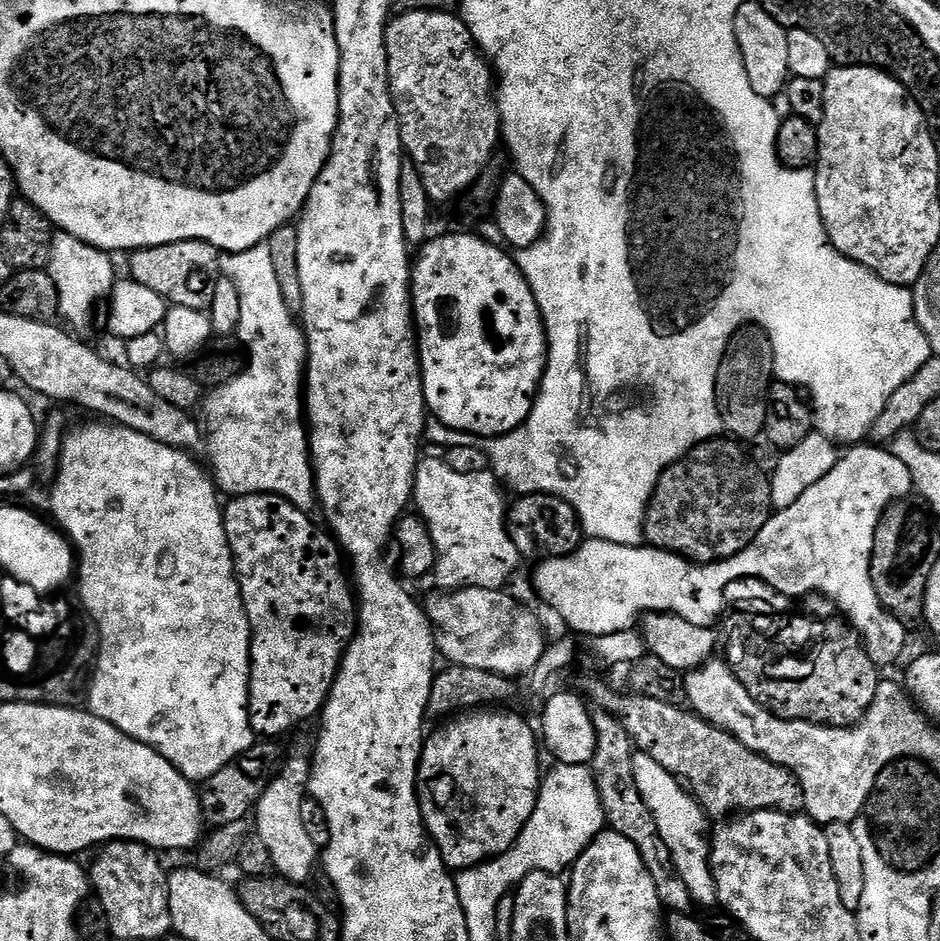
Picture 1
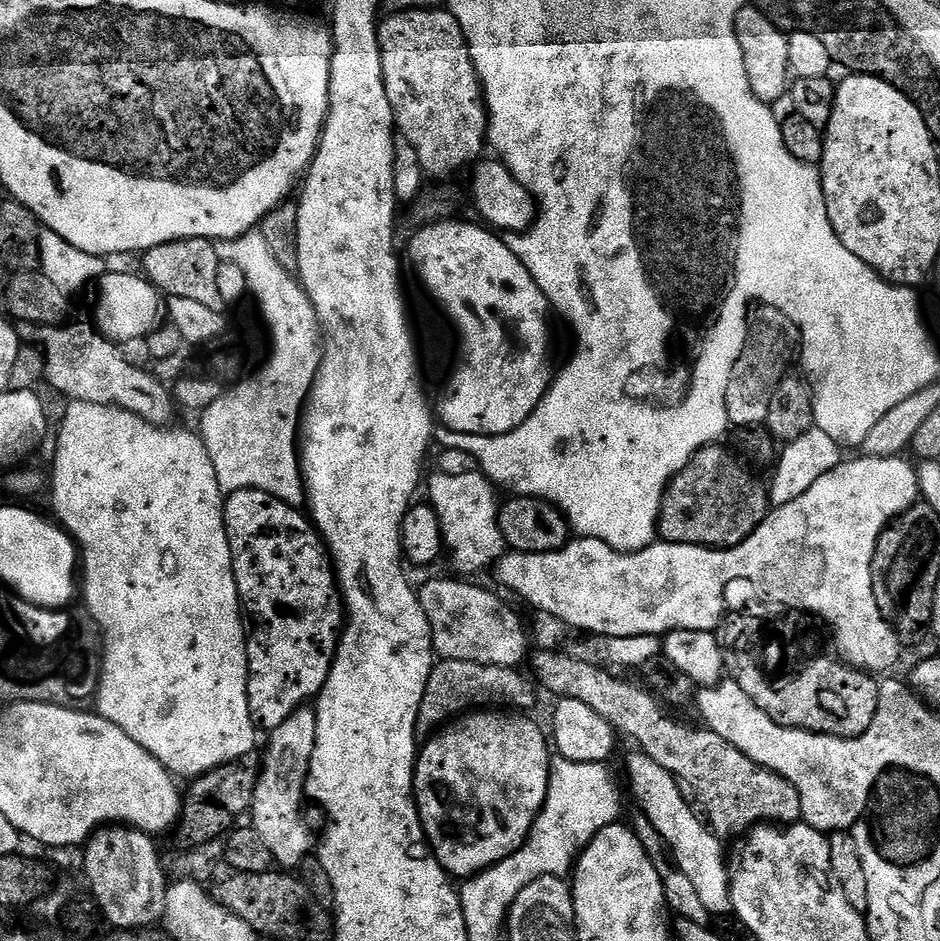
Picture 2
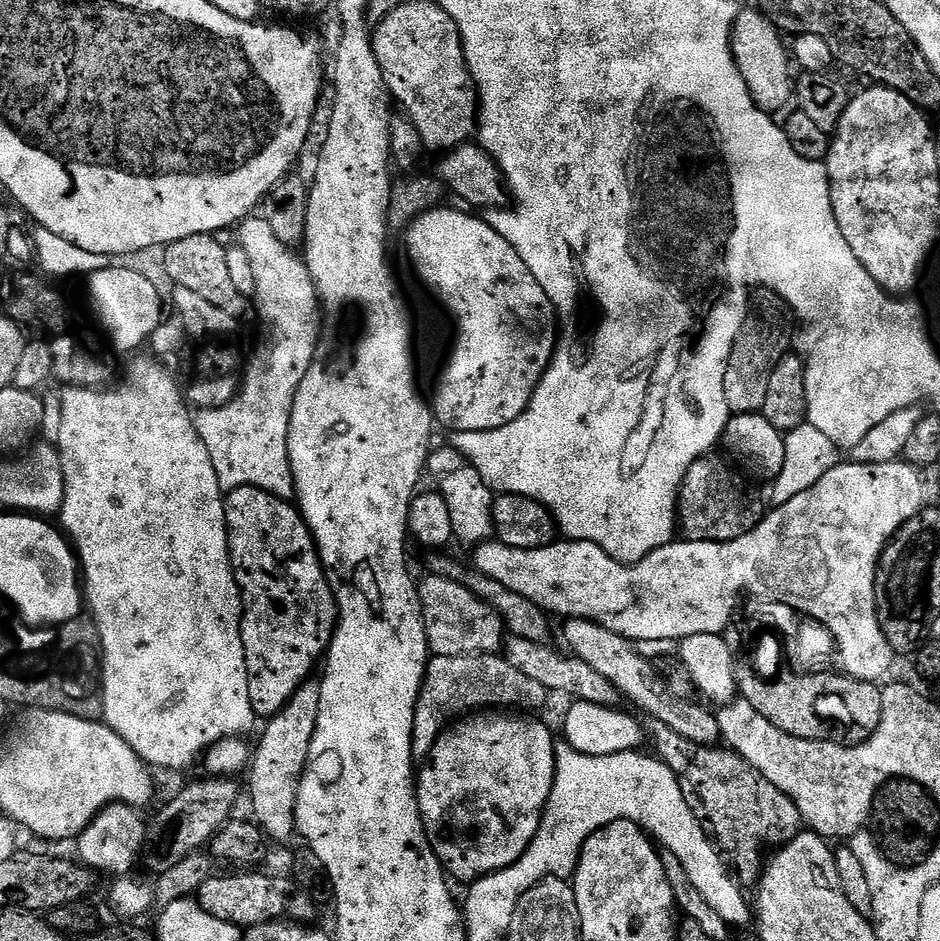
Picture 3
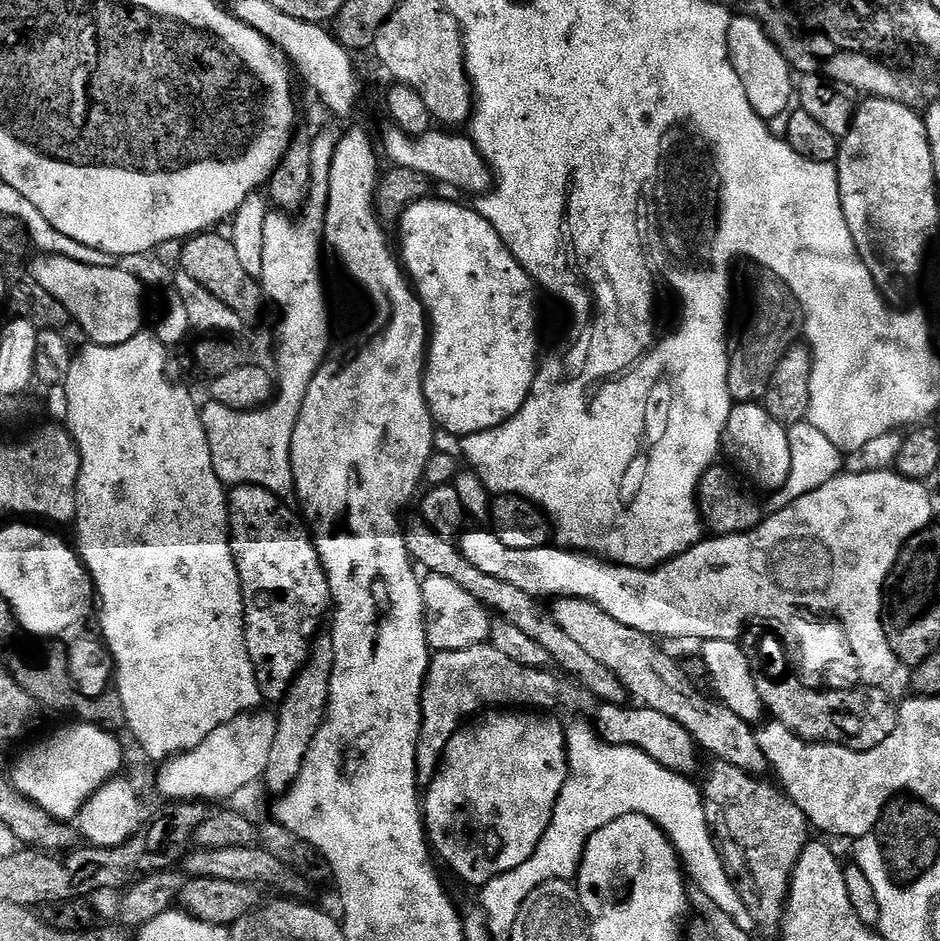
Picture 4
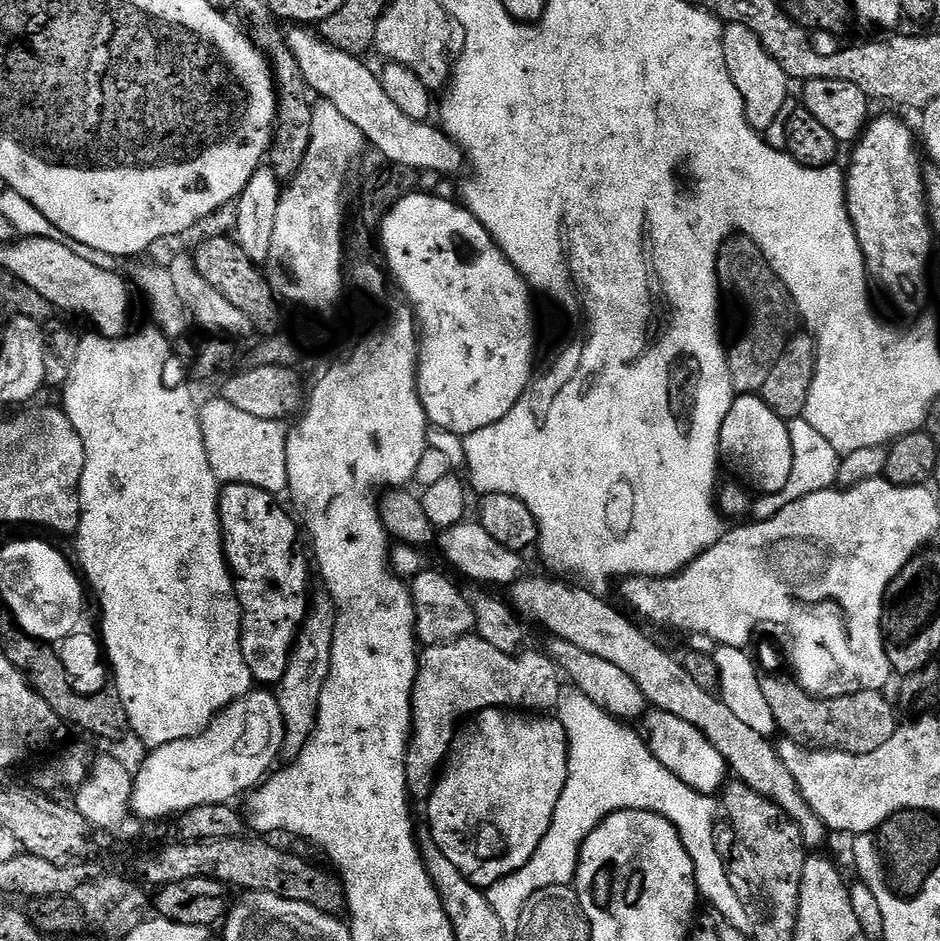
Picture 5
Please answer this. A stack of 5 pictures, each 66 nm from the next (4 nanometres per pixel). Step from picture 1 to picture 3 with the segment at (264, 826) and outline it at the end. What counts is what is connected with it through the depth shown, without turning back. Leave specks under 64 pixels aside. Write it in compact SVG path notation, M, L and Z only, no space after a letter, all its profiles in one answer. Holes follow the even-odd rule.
M309 678L298 691L292 695L290 702L278 715L271 717L260 736L260 745L255 745L250 756L250 773L252 777L246 784L246 792L252 795L252 808L256 811L255 823L264 829L269 841L288 840L296 832L296 803L300 778L308 764L310 742L316 733L318 706L322 702L320 685Z

